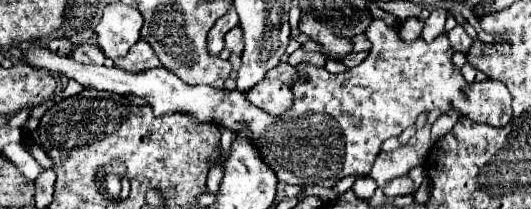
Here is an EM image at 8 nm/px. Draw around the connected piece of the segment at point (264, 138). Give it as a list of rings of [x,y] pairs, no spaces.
[[[372,18],[368,30],[364,32],[372,44],[368,50],[368,56],[364,58],[362,64],[358,64],[356,68],[348,68],[342,74],[330,74],[326,68],[320,68],[314,64],[298,64],[296,66],[298,74],[304,74],[306,78],[294,80],[290,84],[294,104],[292,104],[292,110],[284,112],[282,116],[270,116],[264,110],[252,106],[244,98],[244,94],[238,90],[230,92],[230,90],[218,90],[212,86],[190,86],[166,68],[152,68],[152,70],[144,70],[140,74],[128,74],[124,70],[118,70],[116,66],[112,66],[112,68],[92,66],[92,64],[84,66],[84,64],[74,62],[72,58],[56,56],[54,52],[50,52],[44,46],[34,48],[34,44],[24,42],[24,44],[20,44],[20,48],[22,48],[30,66],[46,68],[50,72],[60,72],[68,78],[78,80],[80,84],[84,84],[84,88],[108,90],[114,94],[130,94],[132,92],[132,94],[144,98],[152,106],[156,116],[170,116],[174,112],[180,112],[180,114],[188,114],[188,116],[196,118],[198,122],[208,122],[208,124],[228,128],[234,132],[234,136],[246,136],[260,152],[264,164],[270,166],[270,170],[284,184],[298,184],[298,186],[318,184],[318,186],[330,188],[336,180],[350,176],[350,174],[368,176],[370,168],[380,152],[382,142],[390,136],[400,136],[402,130],[412,126],[422,112],[440,110],[442,114],[448,114],[450,110],[456,110],[460,116],[468,116],[470,120],[482,122],[488,126],[506,126],[512,118],[508,88],[500,80],[486,80],[480,84],[468,84],[464,80],[460,68],[452,62],[454,50],[452,50],[444,32],[438,38],[434,38],[432,42],[426,42],[422,36],[418,36],[412,42],[406,42],[400,36],[400,28],[402,28],[402,24],[388,26],[386,20]]]

